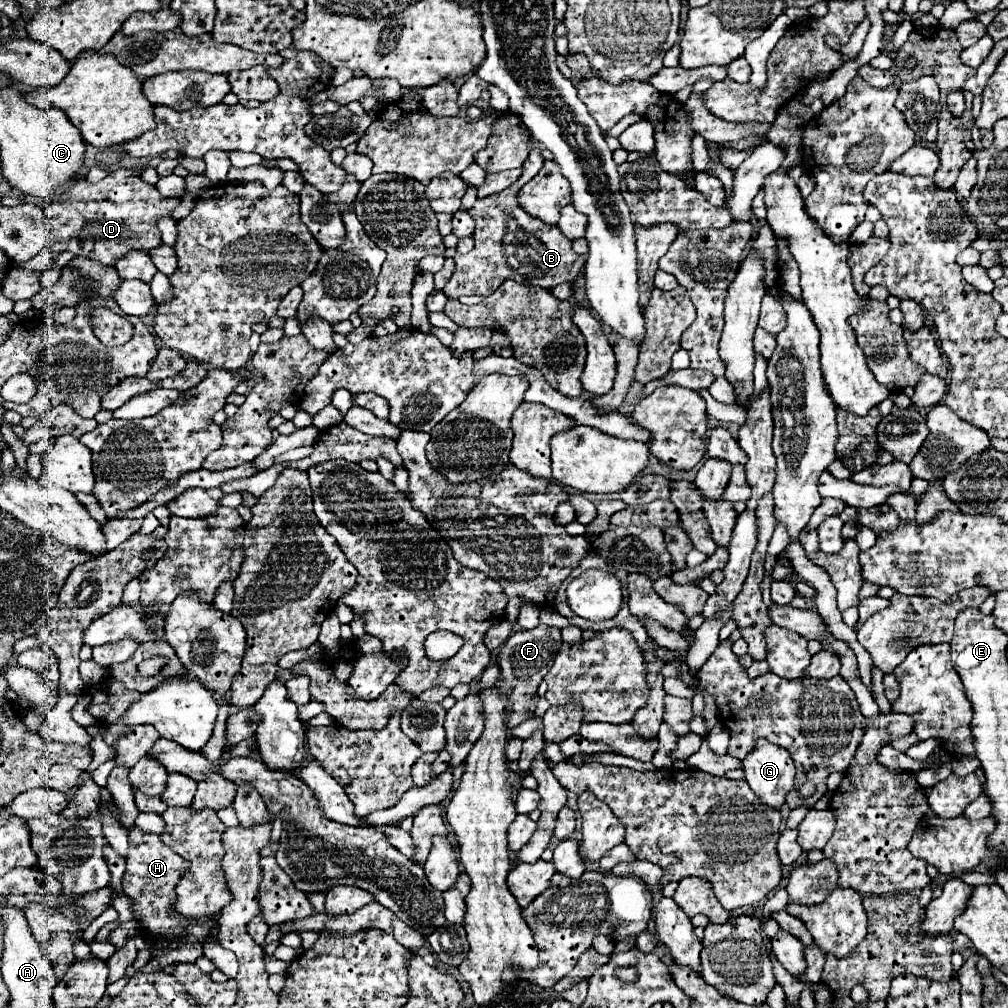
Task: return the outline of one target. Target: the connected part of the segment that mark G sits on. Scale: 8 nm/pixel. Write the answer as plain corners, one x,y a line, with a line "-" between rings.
756,741
752,753
748,753
748,757
742,759
742,771
744,771
744,779
748,781
748,785
752,787
752,791
770,807
780,809
786,801
786,795
797,788
803,799
811,796
815,792
815,786
806,782
800,787
794,784
794,761
788,755
786,749
770,743
770,741

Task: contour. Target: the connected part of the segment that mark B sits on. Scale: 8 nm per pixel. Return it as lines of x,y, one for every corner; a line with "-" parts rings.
536,147
522,165
522,175
516,183
504,189
498,195
490,195
486,199
478,199
470,209
472,219
476,221
474,241
476,247
466,255
456,255
456,269
442,289
448,299
458,299
462,295
490,295
500,287
502,281
514,279
522,285
538,285
544,289
552,289
560,283
574,281
584,269
584,255
574,253
572,243
560,233
558,227
544,225
544,221
536,221
536,217
524,213
520,203
516,201
518,191
524,183
528,183
542,167
544,159
540,149

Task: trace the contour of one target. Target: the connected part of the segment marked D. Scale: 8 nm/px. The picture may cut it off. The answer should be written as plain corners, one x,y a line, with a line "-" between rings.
132,169
110,171
106,179
90,183
86,179
76,179
72,189
58,195
44,208
50,219
54,243
58,251
72,251
80,257
96,259
104,265
114,265
120,257
130,251
144,251
158,247
162,243
156,219
170,215
180,199
164,199
153,185
140,179

